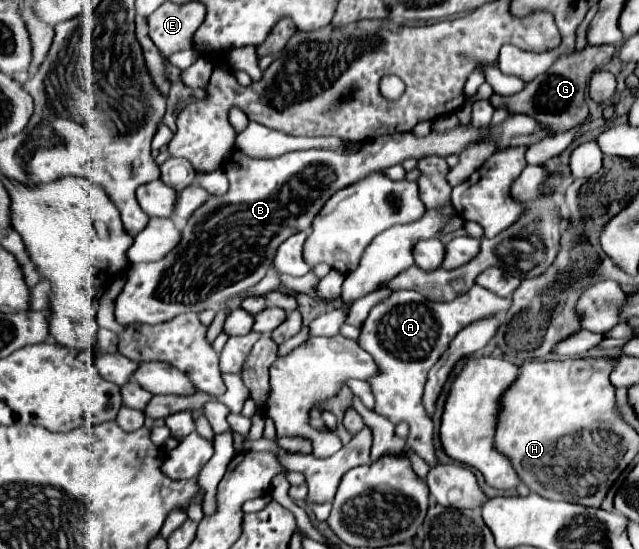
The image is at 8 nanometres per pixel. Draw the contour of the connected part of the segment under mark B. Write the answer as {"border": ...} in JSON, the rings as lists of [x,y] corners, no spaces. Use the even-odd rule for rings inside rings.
{"border":[[[514,115],[508,117],[502,125],[490,129],[474,129],[458,125],[454,131],[448,131],[446,135],[434,135],[428,137],[416,137],[412,133],[394,133],[394,135],[382,135],[368,143],[362,143],[362,147],[354,153],[340,153],[340,151],[322,151],[322,149],[310,149],[310,151],[290,151],[276,159],[254,159],[244,153],[232,153],[228,157],[228,169],[230,169],[230,191],[222,197],[210,197],[186,223],[182,231],[182,243],[176,247],[166,259],[154,261],[154,263],[136,263],[130,267],[130,275],[126,277],[126,285],[122,287],[120,295],[114,299],[114,317],[120,325],[134,325],[134,323],[146,323],[146,325],[158,325],[164,321],[174,319],[180,313],[186,311],[204,311],[214,305],[222,305],[230,297],[236,297],[250,287],[254,287],[270,269],[272,259],[276,255],[276,249],[282,241],[286,241],[290,235],[310,229],[312,219],[318,215],[326,199],[334,195],[338,189],[348,187],[350,183],[356,183],[358,179],[364,179],[370,171],[382,171],[386,167],[398,165],[408,157],[428,157],[428,155],[440,155],[448,157],[452,153],[460,153],[466,145],[472,141],[478,141],[492,133],[492,137],[498,143],[498,149],[508,145],[534,145],[544,135],[538,135],[538,123],[534,119],[526,119],[526,115]]]}

